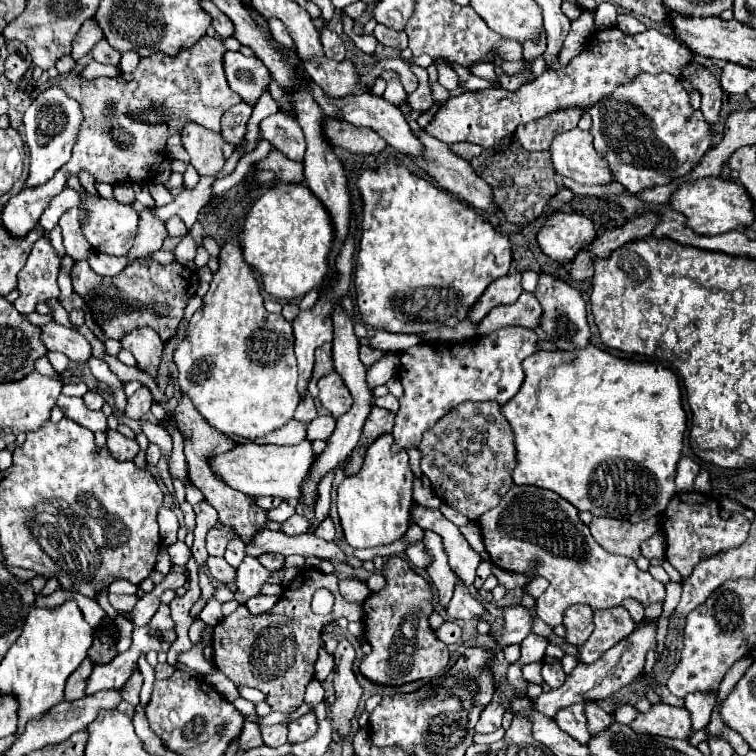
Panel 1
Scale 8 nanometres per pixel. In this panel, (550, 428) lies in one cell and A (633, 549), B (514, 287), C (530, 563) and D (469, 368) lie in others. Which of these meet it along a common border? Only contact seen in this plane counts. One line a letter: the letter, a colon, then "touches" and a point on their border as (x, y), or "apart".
A: touches (625, 519)
B: apart
C: touches (549, 490)
D: touches (524, 377)

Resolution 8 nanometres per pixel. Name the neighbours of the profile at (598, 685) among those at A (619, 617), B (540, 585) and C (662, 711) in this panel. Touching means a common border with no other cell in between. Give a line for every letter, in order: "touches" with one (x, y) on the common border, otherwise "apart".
A: touches (609, 649)
B: apart
C: apart

